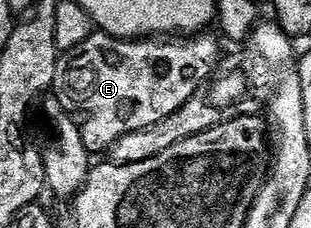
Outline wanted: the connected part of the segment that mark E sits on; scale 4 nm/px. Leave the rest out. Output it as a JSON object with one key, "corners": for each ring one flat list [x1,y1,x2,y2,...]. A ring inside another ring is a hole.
{"corners":[[95,33,88,37,88,41,76,45,76,49,63,51,59,54,52,94,54,93,55,97,58,98,55,99,57,106,65,109,76,121,76,125,80,129,80,137,84,137,84,145,87,149,92,153,98,153,98,151,107,152,111,144,119,140,124,133,130,133,136,129,144,129,148,125,156,125,182,108,184,101,188,101,188,97,192,97,192,93,196,93,196,89,200,89,200,85,214,74,220,62,220,54,218,55,219,40,215,39,210,36,210,33,199,33,189,37,143,37,140,39,117,39,111,35]]}

